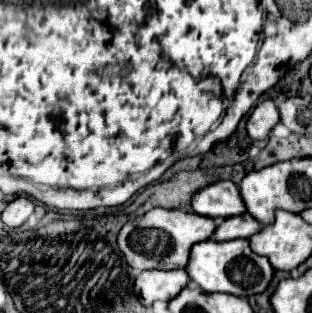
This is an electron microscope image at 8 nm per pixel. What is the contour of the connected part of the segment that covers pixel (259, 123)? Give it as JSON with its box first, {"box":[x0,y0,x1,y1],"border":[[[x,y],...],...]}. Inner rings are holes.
{"box":[246,99,280,139],"border":[[[266,99],[252,109],[248,123],[246,123],[248,135],[252,139],[266,139],[278,121],[280,121],[278,107],[274,105],[272,99]]]}

